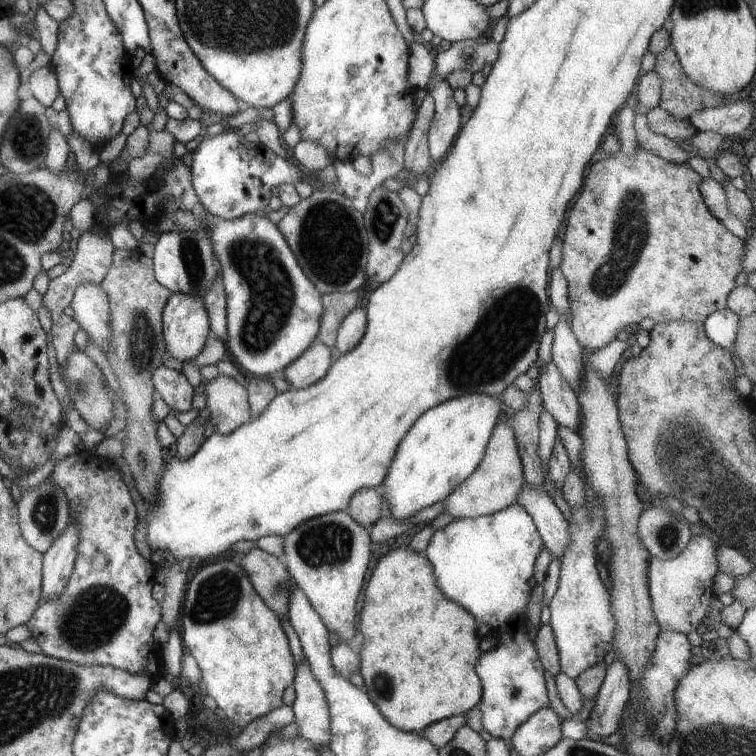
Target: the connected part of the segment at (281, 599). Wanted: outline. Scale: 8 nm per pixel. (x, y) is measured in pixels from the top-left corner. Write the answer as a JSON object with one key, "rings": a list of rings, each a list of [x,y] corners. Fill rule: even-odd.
{"rings":[[[259,548],[251,549],[246,555],[238,556],[238,559],[263,601],[279,618],[287,617],[292,578],[284,562]]]}

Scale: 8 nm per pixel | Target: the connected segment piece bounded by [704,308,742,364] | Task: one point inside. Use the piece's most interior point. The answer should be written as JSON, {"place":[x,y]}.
{"place":[721,326]}

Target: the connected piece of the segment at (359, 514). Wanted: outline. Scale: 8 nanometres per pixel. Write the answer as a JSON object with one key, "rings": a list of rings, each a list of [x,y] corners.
{"rings":[[[372,487],[357,490],[345,508],[351,517],[363,527],[371,529],[375,522],[384,515],[385,504],[380,488]]]}

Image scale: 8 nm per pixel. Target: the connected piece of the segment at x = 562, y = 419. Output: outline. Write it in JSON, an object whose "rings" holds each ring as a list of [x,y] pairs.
{"rings":[[[554,360],[547,362],[543,369],[539,368],[538,378],[543,406],[553,414],[558,424],[577,432],[580,412],[577,392],[565,381]]]}

